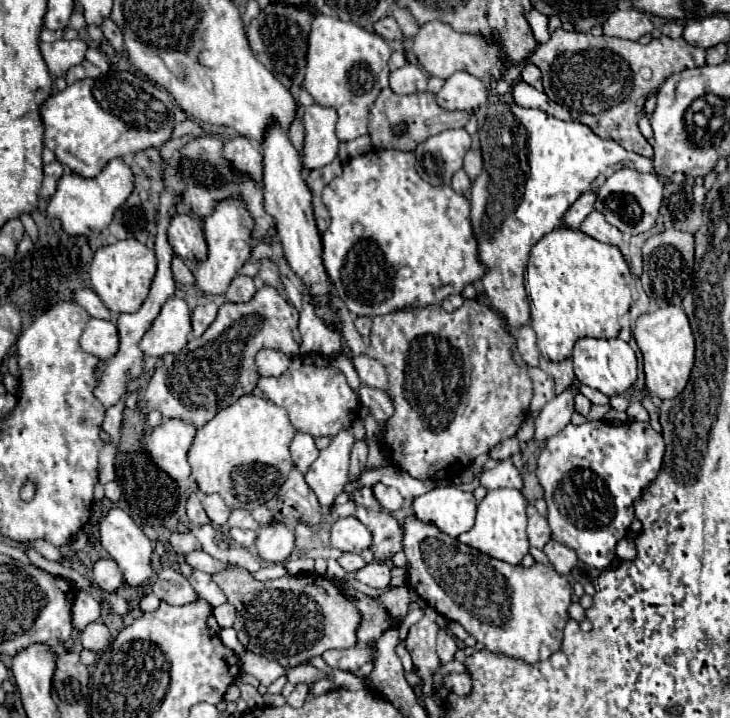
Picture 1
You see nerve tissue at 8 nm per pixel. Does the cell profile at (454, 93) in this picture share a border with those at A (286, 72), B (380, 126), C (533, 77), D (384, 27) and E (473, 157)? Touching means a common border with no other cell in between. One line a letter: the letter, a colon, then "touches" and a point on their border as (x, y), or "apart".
A: apart
B: touches (450, 109)
C: apart
D: apart
E: apart

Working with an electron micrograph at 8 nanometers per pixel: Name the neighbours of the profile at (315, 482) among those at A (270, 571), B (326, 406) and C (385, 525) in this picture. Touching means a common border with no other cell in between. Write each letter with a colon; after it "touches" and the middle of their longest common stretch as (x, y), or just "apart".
A: apart
B: touches (340, 430)
C: apart

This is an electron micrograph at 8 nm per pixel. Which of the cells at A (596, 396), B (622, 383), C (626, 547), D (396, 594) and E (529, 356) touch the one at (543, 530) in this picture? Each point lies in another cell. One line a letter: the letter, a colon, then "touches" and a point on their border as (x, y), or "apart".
A: apart
B: apart
C: apart
D: apart
E: apart

